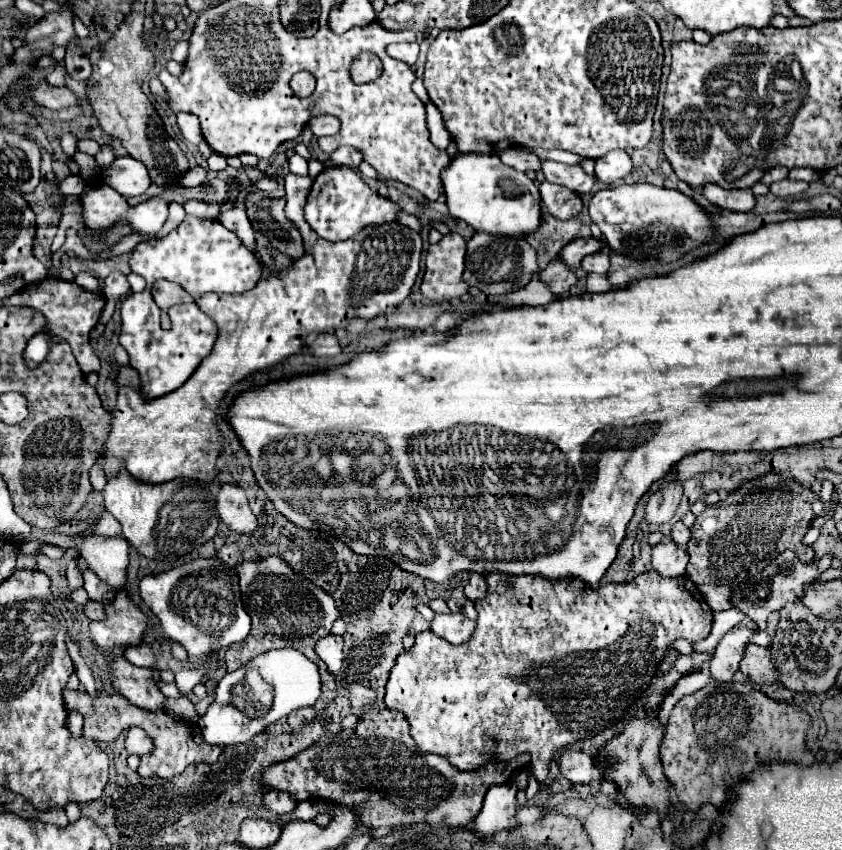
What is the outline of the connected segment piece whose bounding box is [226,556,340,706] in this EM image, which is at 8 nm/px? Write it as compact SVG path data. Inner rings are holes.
M266 556L260 560L252 562L242 562L236 566L236 574L240 578L240 590L242 590L242 600L248 616L252 618L252 628L248 638L240 644L238 650L238 660L236 656L226 654L226 670L238 670L242 664L252 660L258 654L264 654L268 650L276 648L296 648L304 656L312 658L314 662L320 664L320 674L322 674L322 694L320 694L320 706L326 706L332 702L336 696L336 684L334 676L324 668L322 660L314 652L314 642L324 638L332 624L340 618L340 612L332 600L330 594L326 594L320 586L312 584L304 576L296 574L280 556Z

